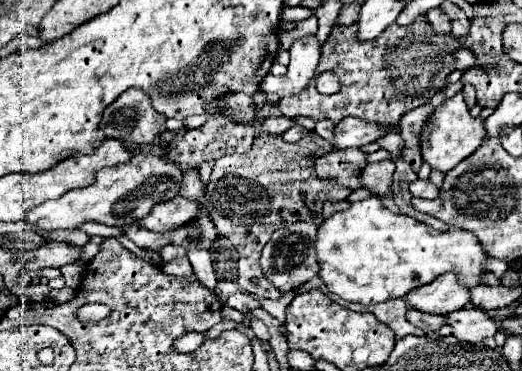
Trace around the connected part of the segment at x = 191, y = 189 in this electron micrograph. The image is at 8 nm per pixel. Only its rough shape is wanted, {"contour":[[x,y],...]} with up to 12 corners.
{"contour":[[191,168],[183,178],[181,196],[201,200],[205,184],[199,168]]}

